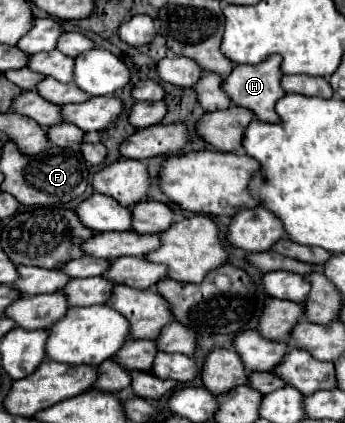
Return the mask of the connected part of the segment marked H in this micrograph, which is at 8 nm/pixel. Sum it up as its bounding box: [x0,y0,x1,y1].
[224,55,286,123]

